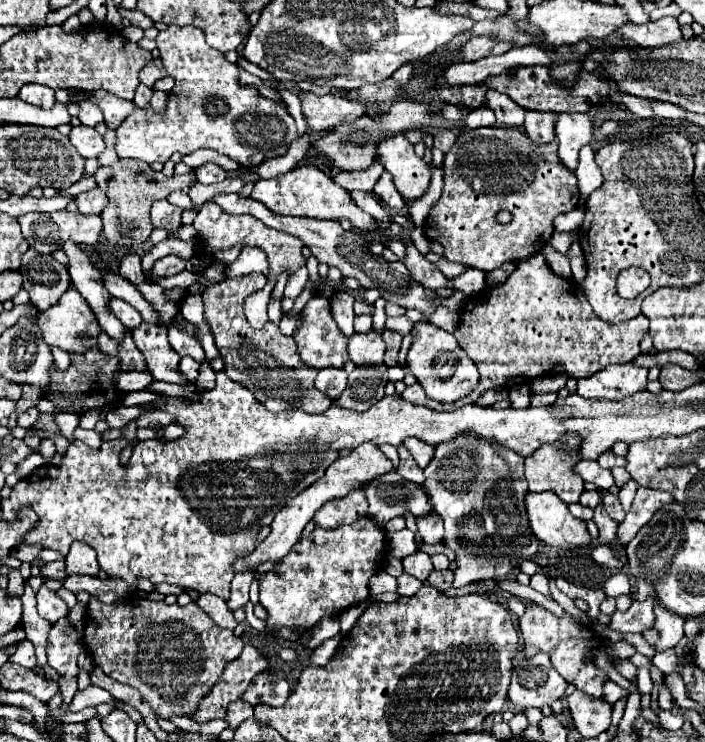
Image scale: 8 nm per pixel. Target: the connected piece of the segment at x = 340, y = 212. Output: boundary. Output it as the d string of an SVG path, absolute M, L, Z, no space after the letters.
M311 164L297 166L289 170L283 176L269 178L269 180L259 180L253 186L251 192L253 200L263 202L271 212L283 214L283 216L309 216L309 218L321 218L321 220L349 220L357 230L361 232L375 232L379 230L379 222L371 218L367 212L363 212L351 198L347 190L337 186L331 176L327 176L323 170Z

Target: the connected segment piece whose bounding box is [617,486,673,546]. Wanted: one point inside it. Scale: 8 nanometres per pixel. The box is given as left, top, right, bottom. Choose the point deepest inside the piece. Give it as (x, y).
(647, 502)

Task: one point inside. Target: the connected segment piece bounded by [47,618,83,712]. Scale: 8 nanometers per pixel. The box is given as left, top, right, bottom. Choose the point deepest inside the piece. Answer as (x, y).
(65, 644)

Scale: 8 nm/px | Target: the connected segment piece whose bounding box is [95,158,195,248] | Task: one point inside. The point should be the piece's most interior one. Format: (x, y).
(132, 186)

